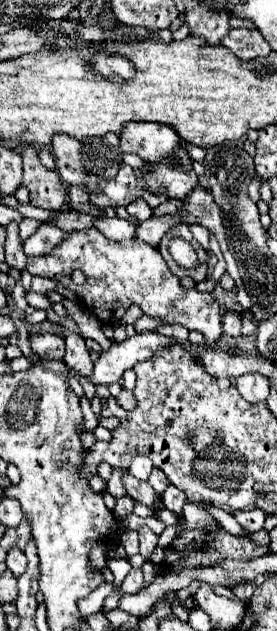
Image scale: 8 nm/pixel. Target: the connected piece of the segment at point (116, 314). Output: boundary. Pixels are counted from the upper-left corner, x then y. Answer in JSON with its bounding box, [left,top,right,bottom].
[27,228,221,346]

